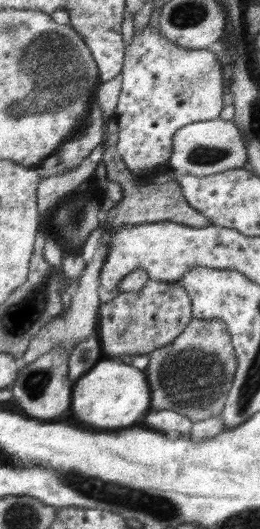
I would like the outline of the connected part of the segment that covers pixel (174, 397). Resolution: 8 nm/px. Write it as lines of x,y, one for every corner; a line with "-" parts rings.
193,317
175,340
160,349
155,349
149,355
149,364
144,372
151,389
152,407
154,410
170,410
179,413
193,422
220,416
226,404
236,368
237,357
227,325
218,318
203,320

